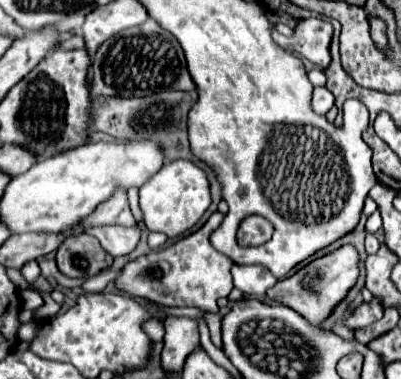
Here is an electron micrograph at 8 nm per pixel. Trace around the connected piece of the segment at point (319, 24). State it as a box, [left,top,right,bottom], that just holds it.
[271,19,333,67]

